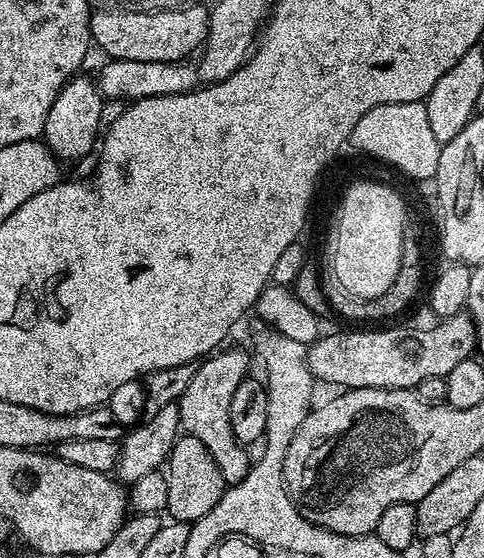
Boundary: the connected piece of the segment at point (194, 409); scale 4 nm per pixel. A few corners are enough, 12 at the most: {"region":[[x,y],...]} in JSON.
{"region":[[248,351],[202,359],[175,405],[181,432],[207,446],[226,485],[243,482],[250,449],[231,430],[231,398]]}

